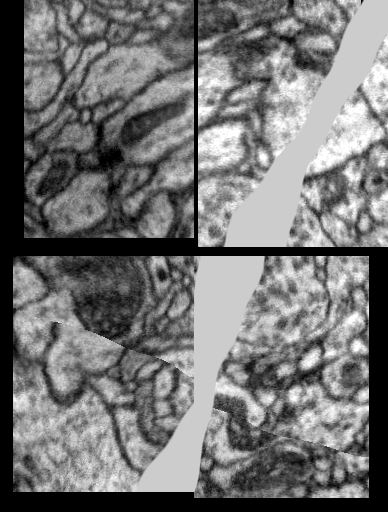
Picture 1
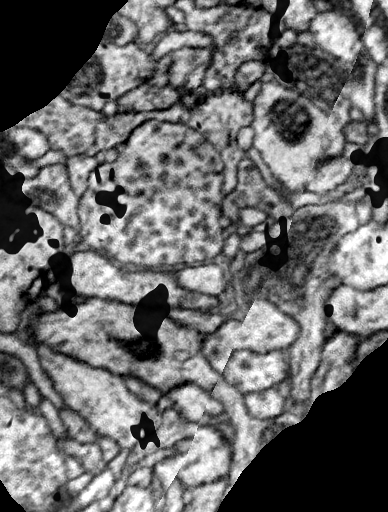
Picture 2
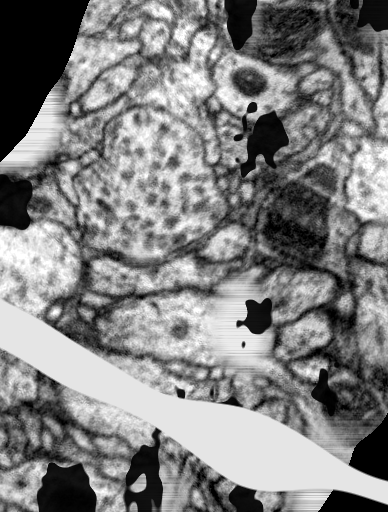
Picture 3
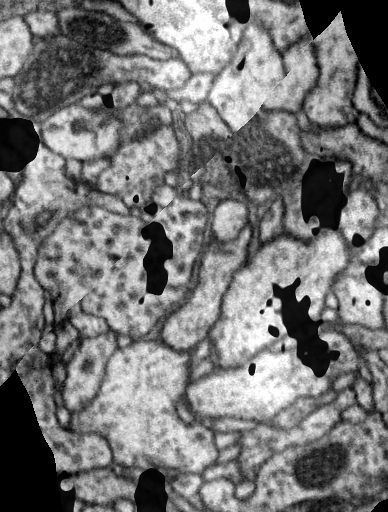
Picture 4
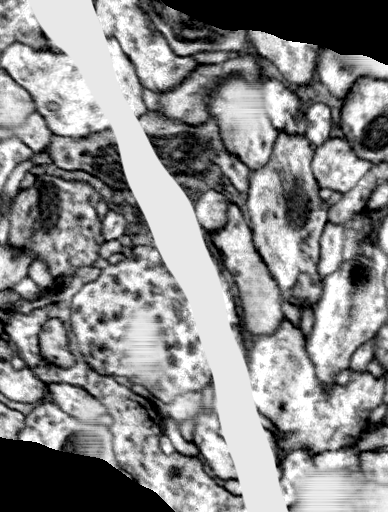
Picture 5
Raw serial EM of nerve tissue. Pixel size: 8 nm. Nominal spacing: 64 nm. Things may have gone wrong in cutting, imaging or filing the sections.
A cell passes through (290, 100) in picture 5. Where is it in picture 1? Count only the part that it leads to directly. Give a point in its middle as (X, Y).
(48, 176)

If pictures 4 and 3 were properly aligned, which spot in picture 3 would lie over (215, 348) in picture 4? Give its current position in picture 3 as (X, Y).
(121, 311)

